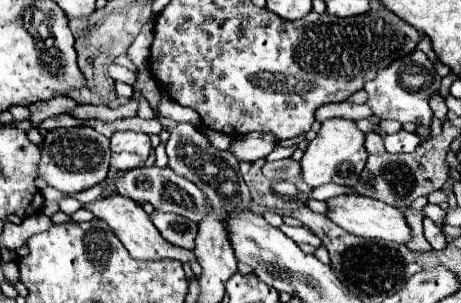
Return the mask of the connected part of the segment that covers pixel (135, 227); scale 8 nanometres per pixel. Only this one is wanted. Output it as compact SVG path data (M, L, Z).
M110 194L106 198L100 198L100 200L94 200L90 204L84 204L86 210L90 210L96 218L104 220L112 230L114 234L120 238L120 242L124 244L124 248L138 260L160 260L160 258L172 258L172 260L180 260L180 262L192 262L196 256L192 250L186 250L186 248L178 248L174 244L168 244L160 232L156 230L156 226L152 224L150 216L144 212L144 208L134 202L132 198L126 198L122 194Z

